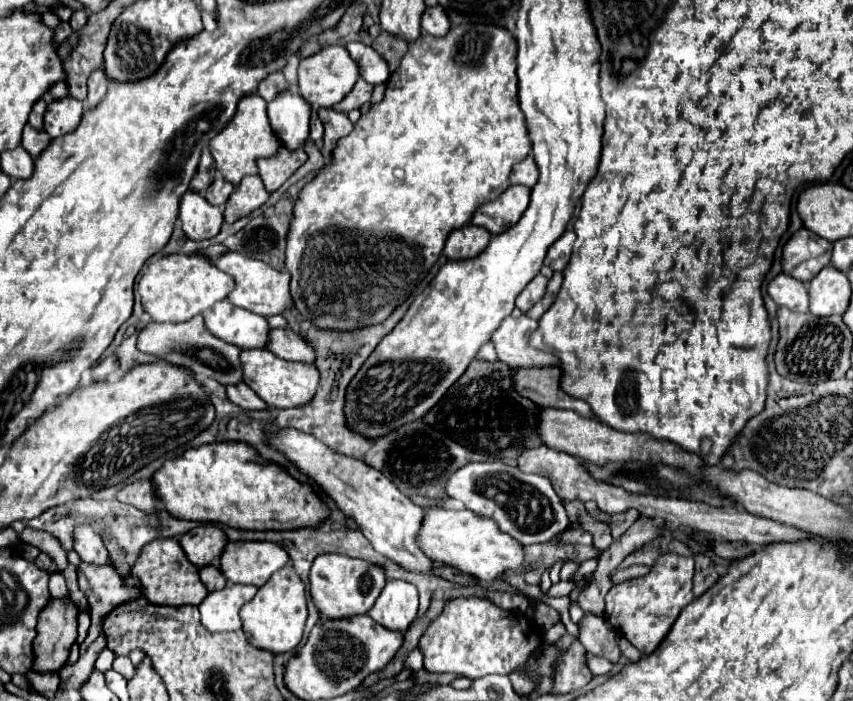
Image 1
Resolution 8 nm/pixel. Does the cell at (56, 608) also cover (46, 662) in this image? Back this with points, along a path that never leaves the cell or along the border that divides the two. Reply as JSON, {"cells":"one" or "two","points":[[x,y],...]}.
{"cells":"one","points":[[49,657]]}

